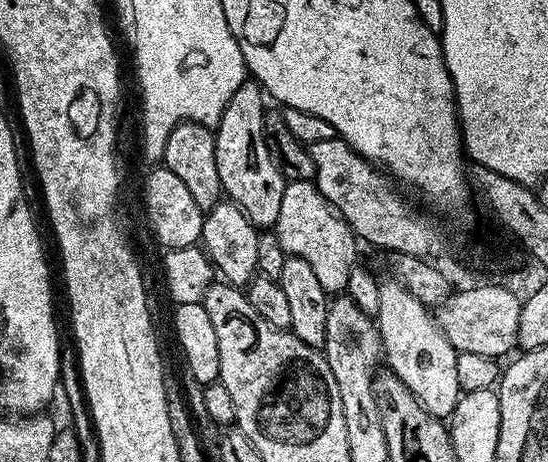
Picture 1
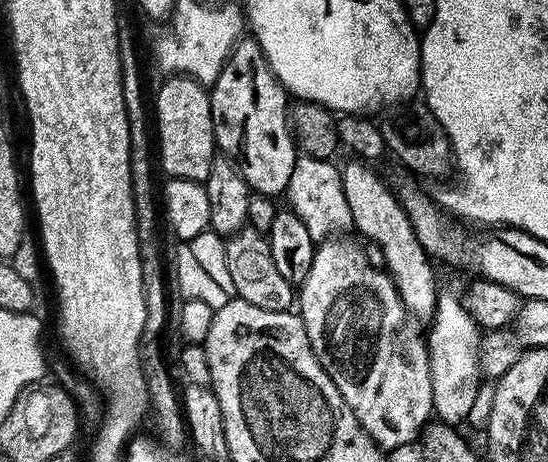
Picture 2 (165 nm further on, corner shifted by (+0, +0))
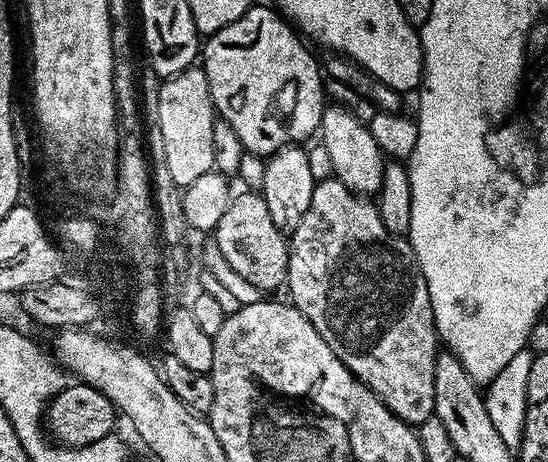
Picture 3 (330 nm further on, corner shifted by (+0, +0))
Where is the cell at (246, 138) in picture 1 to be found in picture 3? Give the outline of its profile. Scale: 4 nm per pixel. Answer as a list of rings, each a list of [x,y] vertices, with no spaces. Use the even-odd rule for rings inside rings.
[[[253,6],[230,26],[222,26],[202,44],[202,67],[210,90],[212,107],[219,119],[230,122],[242,142],[245,152],[265,158],[286,147],[299,145],[307,136],[317,135],[320,119],[326,107],[325,77],[322,64],[299,40],[297,29],[279,11]]]

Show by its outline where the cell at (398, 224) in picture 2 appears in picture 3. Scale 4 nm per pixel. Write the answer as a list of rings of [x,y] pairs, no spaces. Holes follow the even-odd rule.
[[[344,106],[325,107],[320,119],[318,140],[319,143],[324,144],[327,153],[330,154],[332,176],[340,180],[342,186],[369,198],[379,193],[386,157],[378,142],[374,142],[374,134],[370,134],[367,123],[360,121],[355,111]]]

